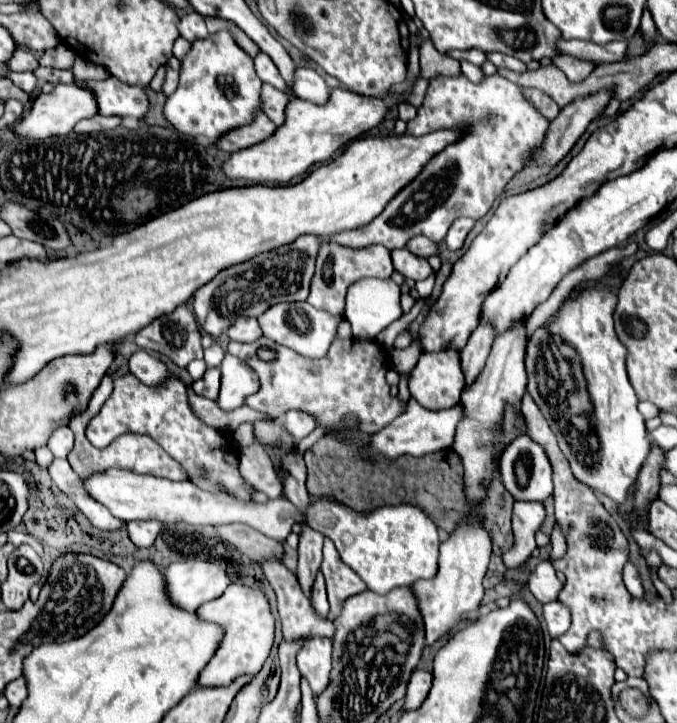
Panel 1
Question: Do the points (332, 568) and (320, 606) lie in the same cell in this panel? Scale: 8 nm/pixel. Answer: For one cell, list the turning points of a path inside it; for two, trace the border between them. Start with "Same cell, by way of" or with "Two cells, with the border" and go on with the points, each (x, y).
Two cells, with the border (320, 572), (323, 573), (325, 579), (327, 598), (330, 606), (328, 620)

